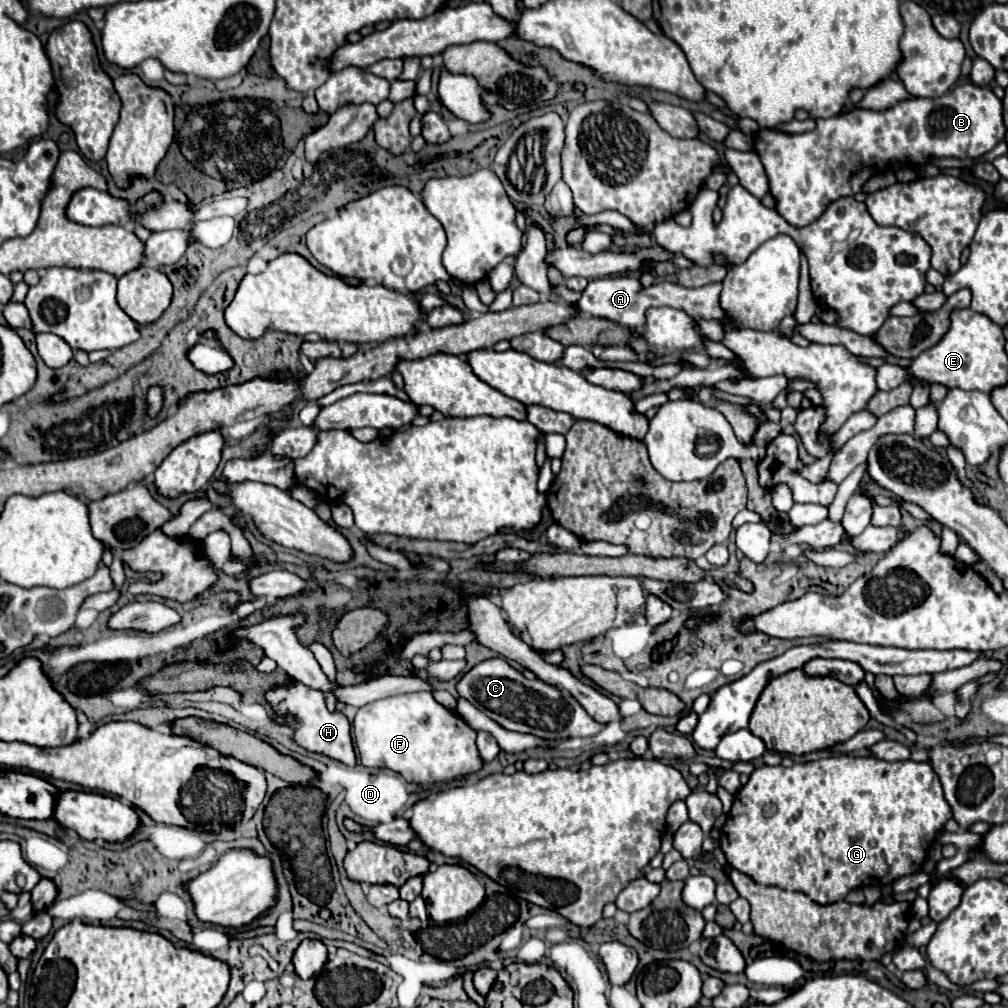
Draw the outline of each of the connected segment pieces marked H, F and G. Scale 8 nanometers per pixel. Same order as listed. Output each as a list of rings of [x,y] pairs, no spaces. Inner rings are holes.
[[[288,680],[286,684],[276,684],[270,690],[266,690],[266,702],[272,706],[274,714],[280,718],[294,718],[294,742],[308,750],[308,752],[316,752],[316,754],[324,754],[328,758],[334,758],[346,766],[354,766],[356,764],[356,756],[354,756],[354,746],[352,746],[352,738],[350,738],[350,722],[344,714],[340,712],[330,712],[326,708],[326,700],[324,700],[324,692],[308,688],[306,684],[300,684],[298,680]]]
[[[430,692],[400,694],[366,704],[358,710],[352,726],[360,762],[368,768],[394,770],[410,784],[450,782],[484,766],[476,748],[476,730],[460,714],[436,702]]]
[[[830,756],[830,758],[822,758],[816,762],[808,762],[808,764],[794,764],[792,768],[786,766],[758,766],[752,774],[746,786],[742,786],[736,794],[734,794],[734,804],[732,810],[728,814],[726,824],[722,826],[722,838],[720,838],[720,848],[728,860],[728,864],[736,870],[740,870],[742,874],[750,876],[754,882],[758,884],[766,884],[766,886],[778,886],[778,888],[786,888],[786,890],[796,890],[796,892],[804,892],[808,894],[814,902],[818,904],[830,904],[830,902],[838,902],[844,900],[844,896],[852,890],[852,888],[860,888],[860,886],[882,886],[882,884],[892,884],[896,878],[906,876],[906,874],[914,874],[922,868],[930,844],[934,842],[936,832],[944,826],[944,822],[952,818],[950,814],[950,806],[944,800],[942,794],[942,786],[940,780],[936,776],[936,772],[932,770],[930,764],[926,762],[912,762],[912,760],[902,760],[902,762],[886,762],[886,760],[876,760],[872,756]],[[772,808],[770,814],[766,814],[766,810]]]

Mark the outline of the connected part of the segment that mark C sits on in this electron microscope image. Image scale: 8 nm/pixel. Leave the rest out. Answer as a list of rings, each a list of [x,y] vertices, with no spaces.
[[[500,658],[476,664],[456,682],[456,690],[462,698],[476,704],[476,708],[480,708],[502,728],[532,734],[542,740],[588,738],[596,736],[604,728],[604,724],[592,720],[570,694],[562,694],[558,688],[546,682],[524,678],[516,668],[512,668],[506,660]]]

